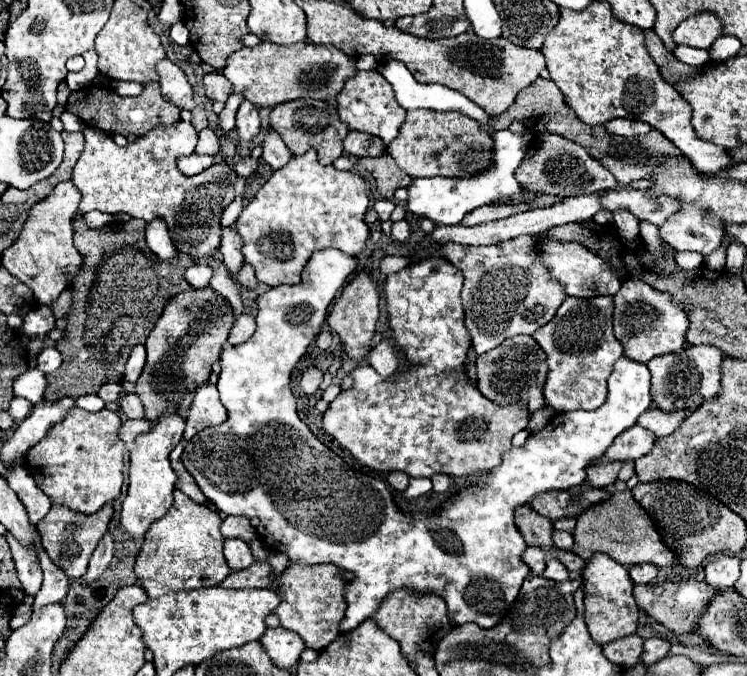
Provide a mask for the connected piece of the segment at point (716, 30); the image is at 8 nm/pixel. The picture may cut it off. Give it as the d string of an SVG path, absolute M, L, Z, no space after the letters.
M701 11L679 23L673 31L677 45L689 45L697 49L709 49L717 37L723 35L721 19L711 11Z

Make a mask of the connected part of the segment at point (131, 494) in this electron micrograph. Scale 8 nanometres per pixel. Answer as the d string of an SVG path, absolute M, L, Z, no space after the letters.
M163 413L151 427L149 433L143 433L135 439L135 447L129 455L129 491L121 509L121 525L135 539L143 539L149 525L163 517L169 505L173 503L173 489L177 475L169 465L171 449L181 441L185 429L185 419L179 413Z

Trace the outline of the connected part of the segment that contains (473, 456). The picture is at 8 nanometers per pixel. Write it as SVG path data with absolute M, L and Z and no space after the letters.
M427 257L427 259L421 259L421 261L411 263L409 267L401 269L401 271L391 273L391 275L385 277L383 285L381 285L381 291L383 291L383 297L385 297L385 307L387 307L387 325L391 329L391 337L395 339L397 347L403 351L403 355L407 359L407 365L403 367L401 373L395 373L393 377L381 377L379 373L369 373L369 377L365 377L361 381L355 381L351 389L339 393L339 397L329 405L327 413L323 415L323 429L325 429L325 433L329 433L341 447L349 449L351 455L357 461L361 461L363 465L367 465L369 469L387 471L387 473L389 471L403 471L409 477L431 477L435 473L445 473L449 477L459 477L459 475L455 475L457 469L469 469L469 475L479 475L481 469L493 469L493 467L497 467L501 463L503 453L507 453L511 449L513 435L527 427L529 409L527 409L525 403L495 405L485 395L481 395L477 385L471 384L471 379L467 379L467 375L465 375L465 359L467 359L467 353L469 353L469 347L471 347L471 335L469 335L469 331L465 327L463 305L461 305L461 287L463 287L461 271L455 265L449 265L449 261L445 261L443 257Z

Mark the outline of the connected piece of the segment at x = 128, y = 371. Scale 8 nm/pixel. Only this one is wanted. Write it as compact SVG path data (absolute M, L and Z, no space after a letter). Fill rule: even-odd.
M137 345L137 347L133 347L129 361L125 365L125 381L135 383L143 371L143 367L145 367L145 347Z

